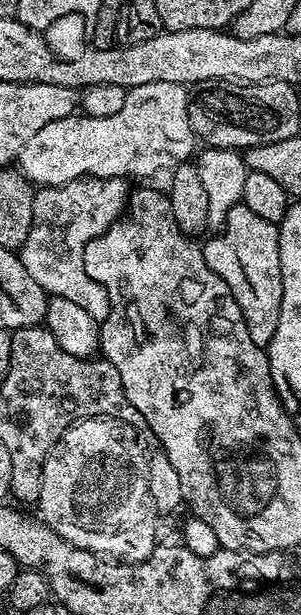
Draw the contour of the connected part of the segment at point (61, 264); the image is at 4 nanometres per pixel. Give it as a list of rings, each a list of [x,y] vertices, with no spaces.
[[[83,178],[76,182],[69,182],[63,186],[43,186],[34,196],[34,219],[32,228],[28,232],[28,240],[20,248],[20,257],[24,268],[29,275],[40,284],[40,288],[46,291],[47,295],[73,300],[79,308],[84,308],[88,316],[92,316],[99,324],[106,321],[110,314],[110,291],[101,281],[88,276],[84,268],[81,247],[104,233],[109,226],[115,225],[123,217],[122,209],[125,211],[128,206],[128,186],[125,178]]]

